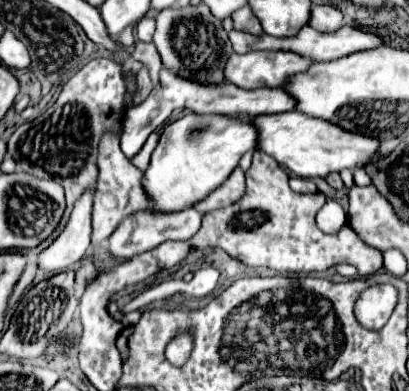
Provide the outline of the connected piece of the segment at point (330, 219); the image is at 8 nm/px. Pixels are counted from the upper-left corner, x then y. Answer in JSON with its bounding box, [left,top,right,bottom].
[316,199,346,233]

